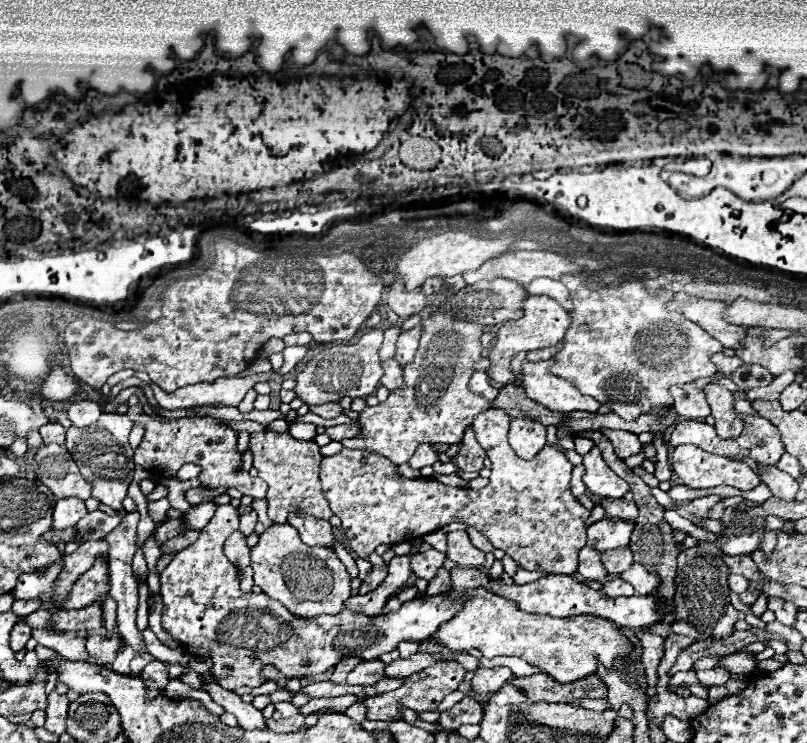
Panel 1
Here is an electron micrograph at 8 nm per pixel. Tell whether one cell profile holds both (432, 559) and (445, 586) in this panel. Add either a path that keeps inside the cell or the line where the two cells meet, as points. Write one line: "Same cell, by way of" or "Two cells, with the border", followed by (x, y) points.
Two cells, with the border (428, 583), (431, 580), (433, 580), (435, 576), (437, 576), (439, 568), (443, 567)

